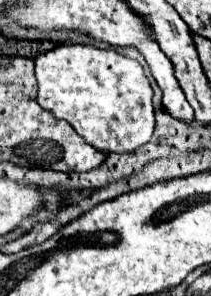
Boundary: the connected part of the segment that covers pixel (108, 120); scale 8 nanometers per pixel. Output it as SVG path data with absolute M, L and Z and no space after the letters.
M69 44L43 52L35 58L39 84L39 106L55 118L65 120L85 138L87 144L103 153L131 153L153 136L151 84L137 60L119 54L115 48L89 44Z

